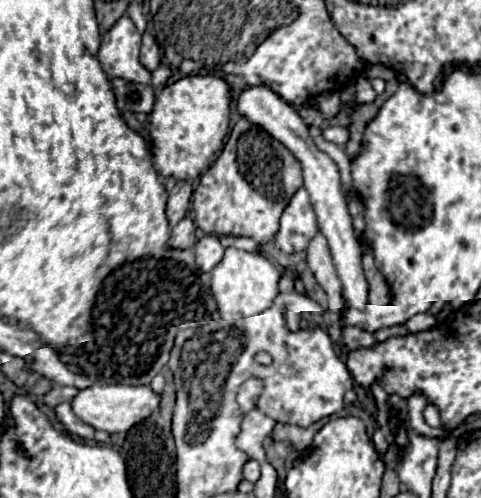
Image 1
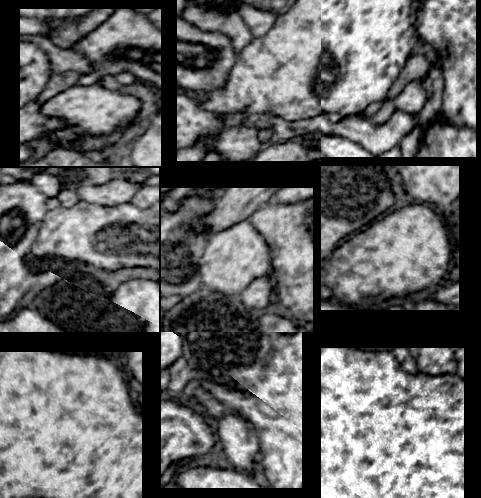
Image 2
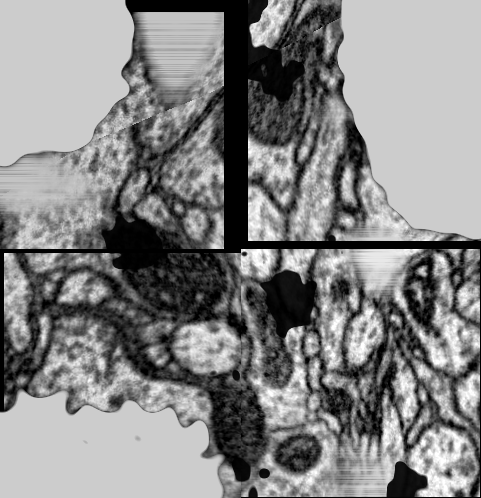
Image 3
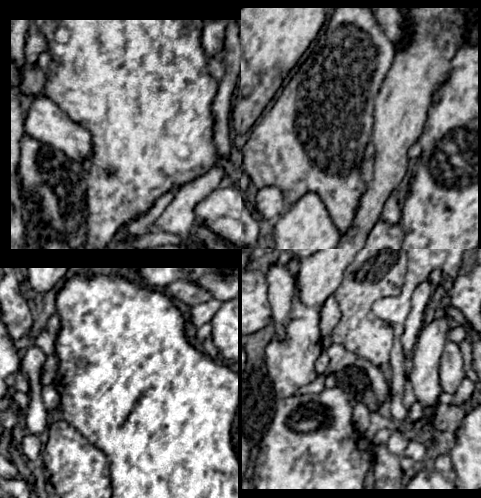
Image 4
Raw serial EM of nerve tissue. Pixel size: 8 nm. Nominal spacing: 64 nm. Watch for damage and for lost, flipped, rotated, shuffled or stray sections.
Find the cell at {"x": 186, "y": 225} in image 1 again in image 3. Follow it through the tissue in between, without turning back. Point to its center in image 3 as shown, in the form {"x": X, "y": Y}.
{"x": 151, "y": 210}

